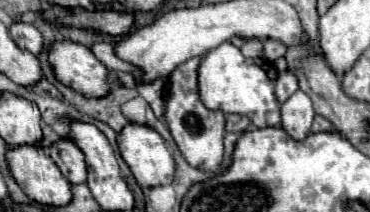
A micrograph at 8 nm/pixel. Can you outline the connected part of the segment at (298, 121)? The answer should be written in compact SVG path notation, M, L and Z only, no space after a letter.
M303 91L293 93L281 105L281 125L295 141L303 141L311 133L313 117L315 117L315 111L313 111L311 99Z

